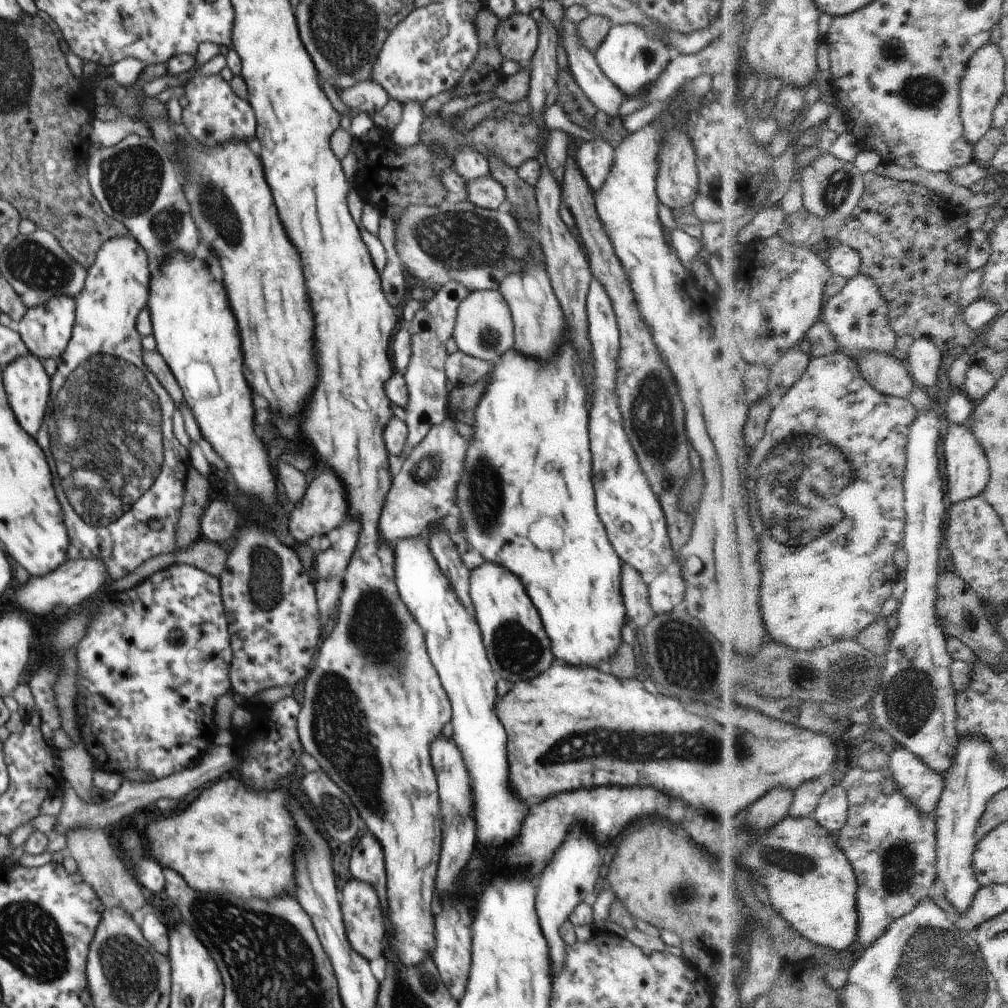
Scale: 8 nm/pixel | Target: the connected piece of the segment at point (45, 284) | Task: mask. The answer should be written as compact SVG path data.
M44 229L16 236L5 248L1 259L1 276L12 285L28 309L45 305L54 297L74 299L84 288L87 270L70 256L52 231Z

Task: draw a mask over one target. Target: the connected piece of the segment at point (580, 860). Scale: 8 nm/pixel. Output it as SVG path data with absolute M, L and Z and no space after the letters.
M576 828L568 834L568 842L560 846L560 850L554 854L550 866L542 872L538 882L538 894L536 894L535 907L539 923L548 941L551 958L552 975L556 974L562 967L565 959L565 942L560 936L560 927L569 920L569 916L576 906L588 898L588 894L595 892L600 878L598 872L602 866L600 848L594 844L590 834L586 834L582 828Z

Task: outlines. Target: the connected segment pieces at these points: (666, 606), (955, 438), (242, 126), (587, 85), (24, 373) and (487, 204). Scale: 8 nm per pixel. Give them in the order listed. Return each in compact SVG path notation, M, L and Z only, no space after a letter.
M659 574L647 587L654 614L670 612L676 605L684 603L685 582L678 574Z
M950 424L950 430L944 437L944 442L947 485L949 486L948 503L951 506L960 505L984 494L990 484L992 468L990 468L988 454L973 429L967 428L965 425Z
M220 74L211 76L198 76L188 79L184 85L188 106L182 112L183 131L194 139L204 143L207 147L213 147L224 142L238 140L240 138L254 138L256 120L254 110L244 102Z
M565 18L562 42L568 55L570 72L598 110L602 110L612 118L620 117L619 110L625 101L625 96L600 70L595 53L591 53L579 43L576 29L576 25Z
M28 353L15 358L3 368L4 390L8 394L8 402L20 426L35 437L40 425L46 420L50 409L51 377L45 371L44 365L38 357Z
M492 176L466 181L469 200L483 209L500 209L506 206L505 188Z

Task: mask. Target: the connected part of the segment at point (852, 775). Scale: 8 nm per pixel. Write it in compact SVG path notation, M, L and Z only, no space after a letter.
M856 767L849 771L842 784L849 790L851 809L848 824L839 832L840 846L857 870L860 883L858 908L861 913L858 941L869 949L881 940L898 919L914 912L924 900L930 898L939 885L938 813L925 813L914 806L898 790L894 772L890 769L870 773L865 768Z

